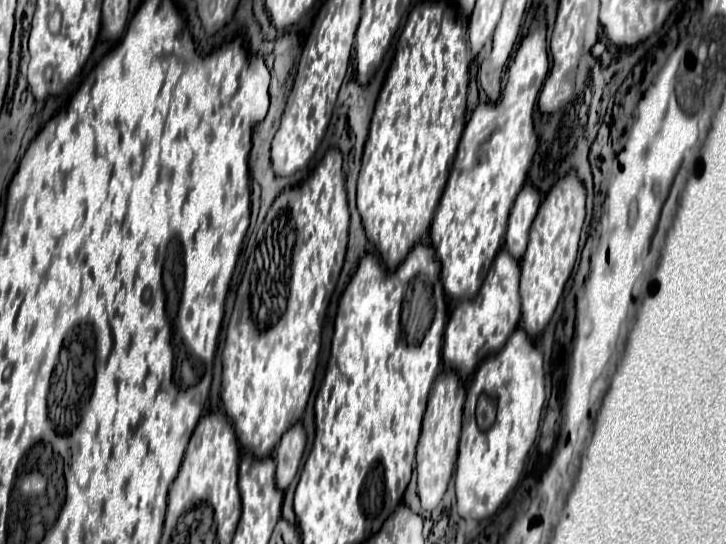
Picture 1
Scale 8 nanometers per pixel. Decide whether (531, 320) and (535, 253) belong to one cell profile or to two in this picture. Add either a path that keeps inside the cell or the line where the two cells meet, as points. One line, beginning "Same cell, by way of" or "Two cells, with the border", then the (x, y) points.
Same cell, by way of (529, 304), (538, 258)

